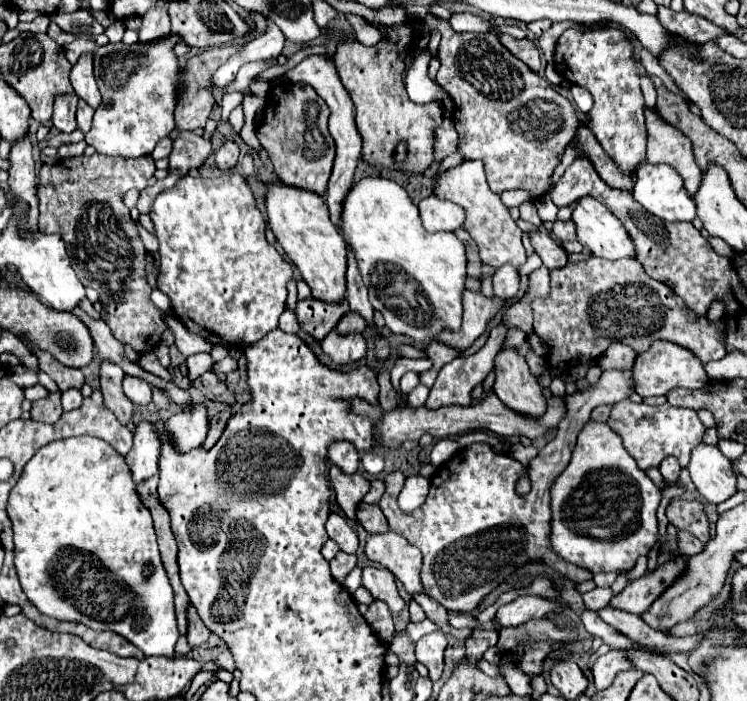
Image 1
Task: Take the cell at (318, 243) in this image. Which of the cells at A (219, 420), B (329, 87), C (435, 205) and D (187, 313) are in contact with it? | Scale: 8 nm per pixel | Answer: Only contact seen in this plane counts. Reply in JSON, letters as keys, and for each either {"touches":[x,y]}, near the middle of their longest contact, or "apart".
{"A":"apart","B":{"touches":[329,212]},"C":"apart","D":{"touches":[287,259]}}

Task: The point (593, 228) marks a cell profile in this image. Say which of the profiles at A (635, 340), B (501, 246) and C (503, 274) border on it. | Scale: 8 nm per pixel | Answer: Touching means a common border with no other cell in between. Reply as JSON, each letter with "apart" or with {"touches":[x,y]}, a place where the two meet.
{"A":{"touches":[612,259]},"B":"apart","C":"apart"}

